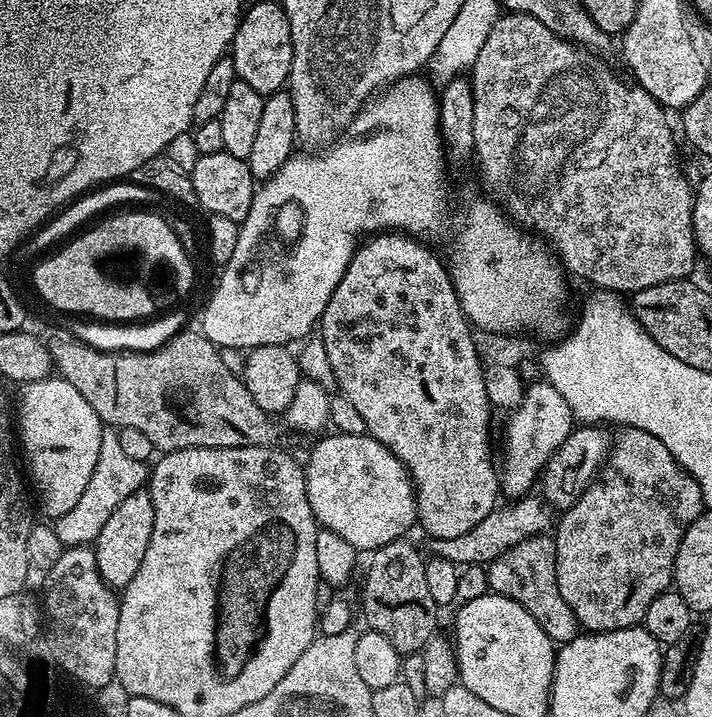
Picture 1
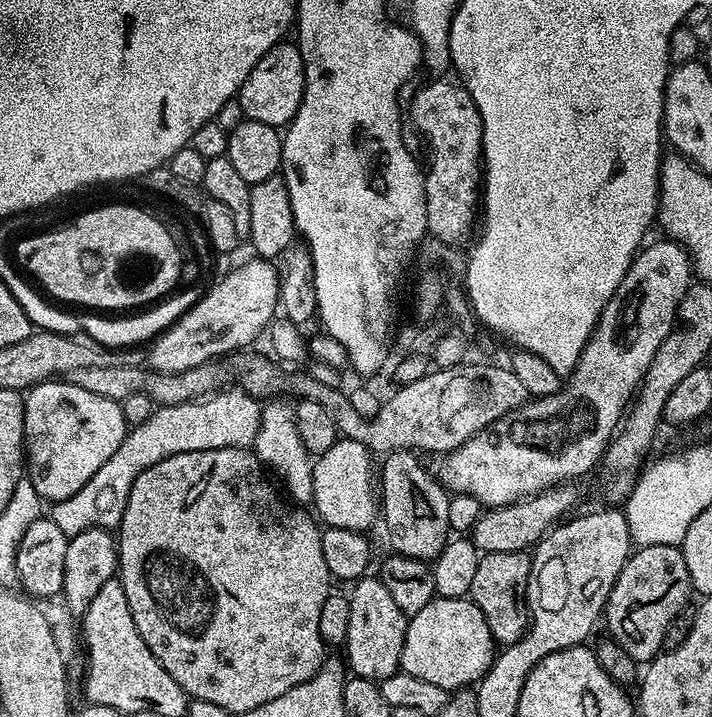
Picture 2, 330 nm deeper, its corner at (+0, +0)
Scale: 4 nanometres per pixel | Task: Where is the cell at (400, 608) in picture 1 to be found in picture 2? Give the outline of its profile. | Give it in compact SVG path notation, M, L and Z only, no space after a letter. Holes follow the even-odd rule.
M415 451L389 452L383 457L384 465L378 468L378 500L382 522L388 528L390 549L395 555L415 558L420 561L433 561L444 549L450 538L449 499L450 493L435 475L424 469L421 457Z

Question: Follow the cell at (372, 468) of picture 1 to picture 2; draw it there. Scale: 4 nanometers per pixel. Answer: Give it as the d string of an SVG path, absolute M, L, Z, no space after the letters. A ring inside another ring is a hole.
M667 238L650 244L636 253L626 270L626 278L622 278L610 302L606 302L580 361L563 387L548 397L529 399L527 404L512 413L507 422L497 423L494 430L479 432L443 457L444 465L438 471L438 479L449 493L473 496L481 505L500 508L503 504L512 504L556 484L575 481L575 476L584 476L595 464L597 467L601 463L609 442L622 423L630 397L644 379L658 346L662 346L666 334L670 334L674 326L682 294L686 294L694 280L692 260L682 245Z

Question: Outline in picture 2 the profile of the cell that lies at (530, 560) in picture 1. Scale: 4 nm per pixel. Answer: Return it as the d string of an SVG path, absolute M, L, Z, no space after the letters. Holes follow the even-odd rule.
M527 551L522 552L486 552L478 562L478 571L474 574L470 599L482 610L486 626L490 628L492 639L497 645L507 646L518 642L528 628L528 579L532 573L532 557Z

